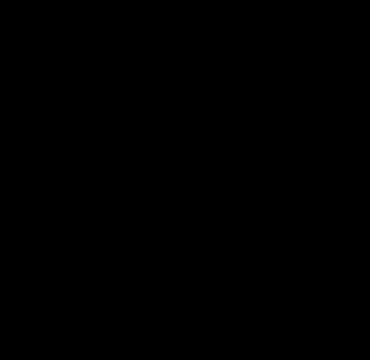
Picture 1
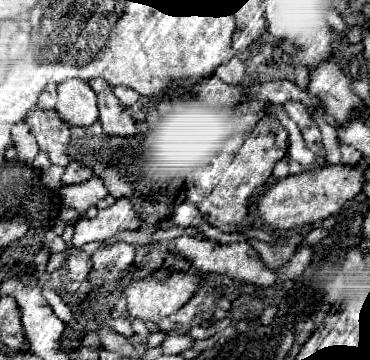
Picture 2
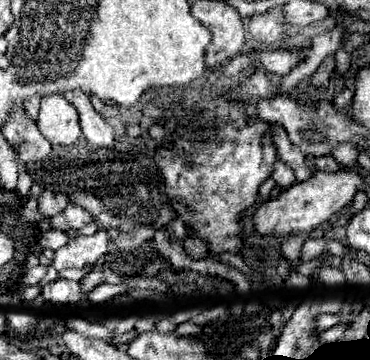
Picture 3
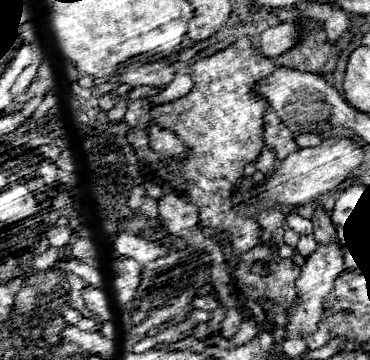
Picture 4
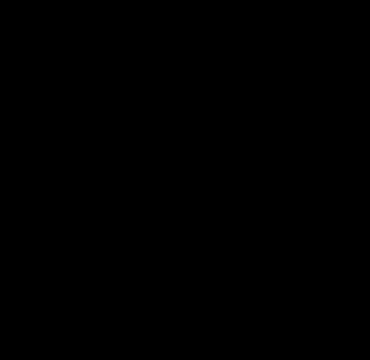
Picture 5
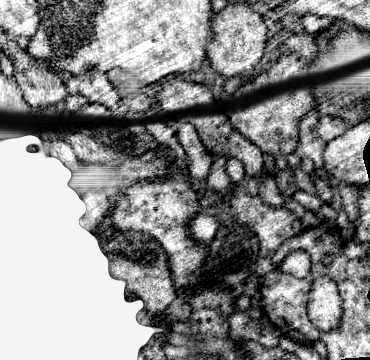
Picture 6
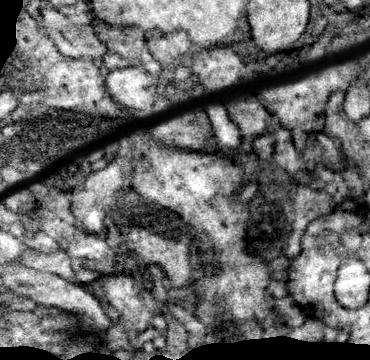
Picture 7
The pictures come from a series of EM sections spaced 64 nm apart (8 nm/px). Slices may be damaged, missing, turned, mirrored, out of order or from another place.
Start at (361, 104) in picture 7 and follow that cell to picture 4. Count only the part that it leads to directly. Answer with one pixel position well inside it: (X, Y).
(304, 140)

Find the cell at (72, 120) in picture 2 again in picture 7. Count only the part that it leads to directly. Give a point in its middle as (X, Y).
(135, 89)

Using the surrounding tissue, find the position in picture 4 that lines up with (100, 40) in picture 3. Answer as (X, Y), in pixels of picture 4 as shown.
(72, 18)

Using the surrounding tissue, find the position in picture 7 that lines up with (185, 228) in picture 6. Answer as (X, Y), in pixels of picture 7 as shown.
(213, 207)

